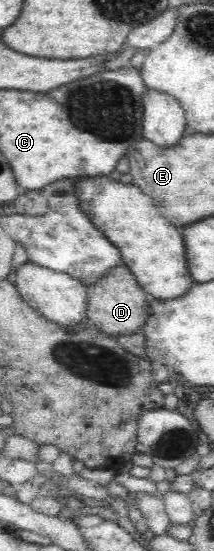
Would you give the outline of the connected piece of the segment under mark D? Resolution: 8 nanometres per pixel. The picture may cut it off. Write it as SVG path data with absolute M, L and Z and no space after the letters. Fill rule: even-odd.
M125 264L113 267L97 283L87 286L86 291L88 292L88 303L85 308L85 316L88 322L93 322L100 331L109 335L128 335L140 332L145 318L149 316L148 301L145 300L145 291L136 282L132 272Z

